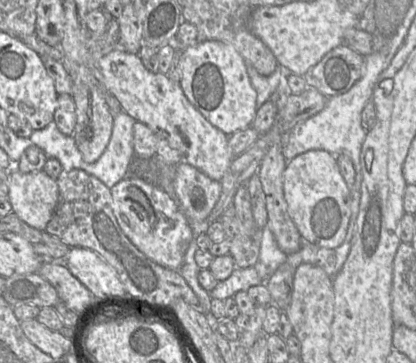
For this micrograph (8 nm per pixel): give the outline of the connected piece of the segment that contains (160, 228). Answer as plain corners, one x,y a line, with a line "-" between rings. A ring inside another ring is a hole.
128,175
111,188
112,210
127,238
155,263
179,271
193,239
191,227
169,195
141,177

